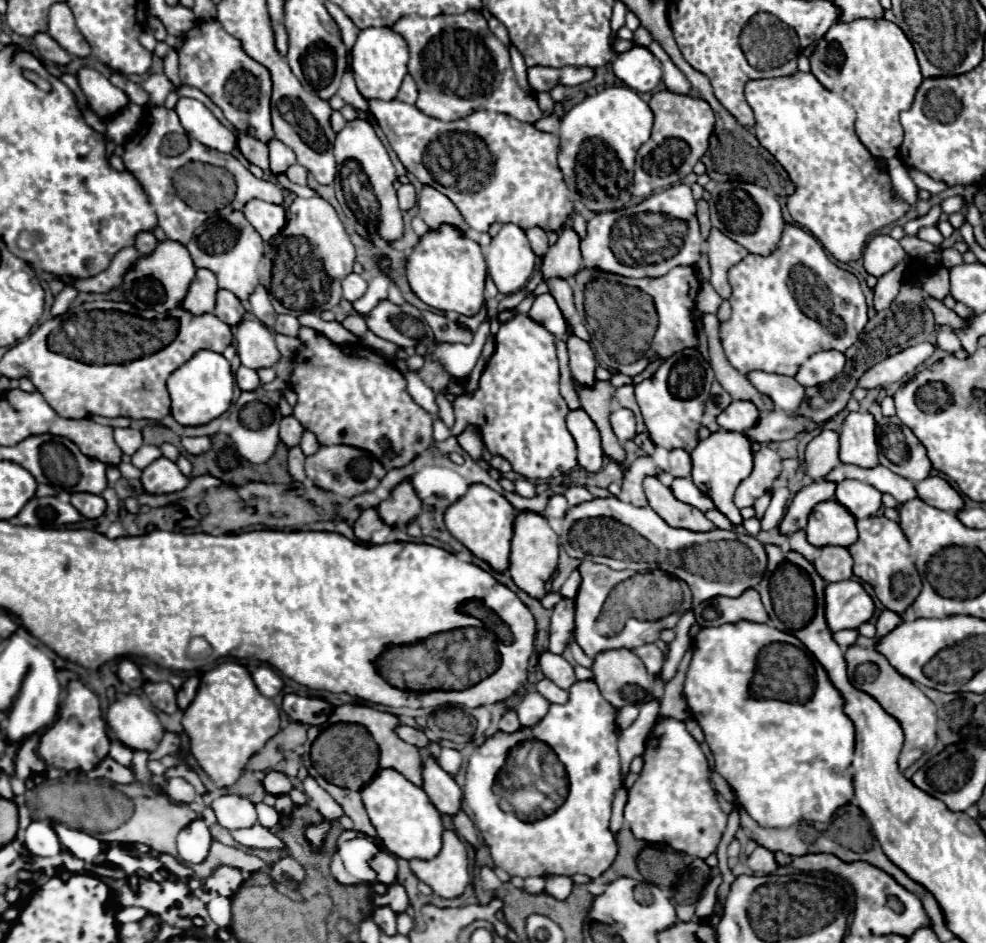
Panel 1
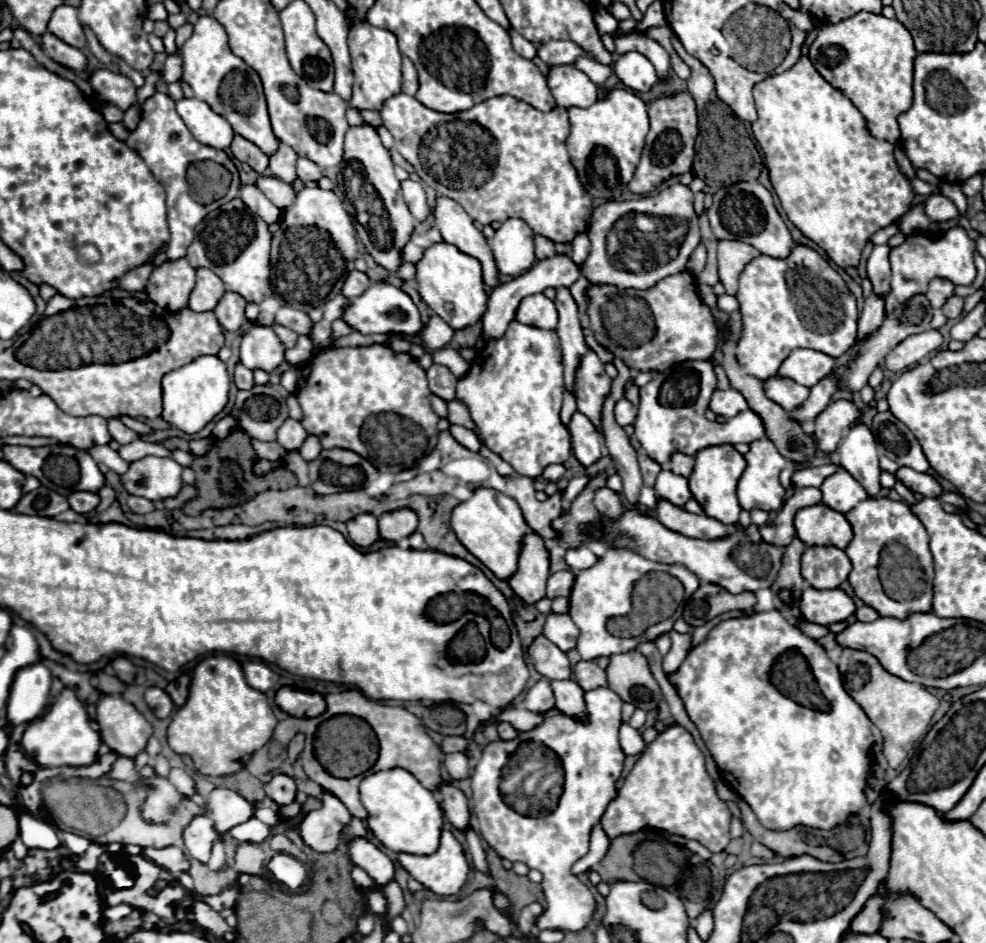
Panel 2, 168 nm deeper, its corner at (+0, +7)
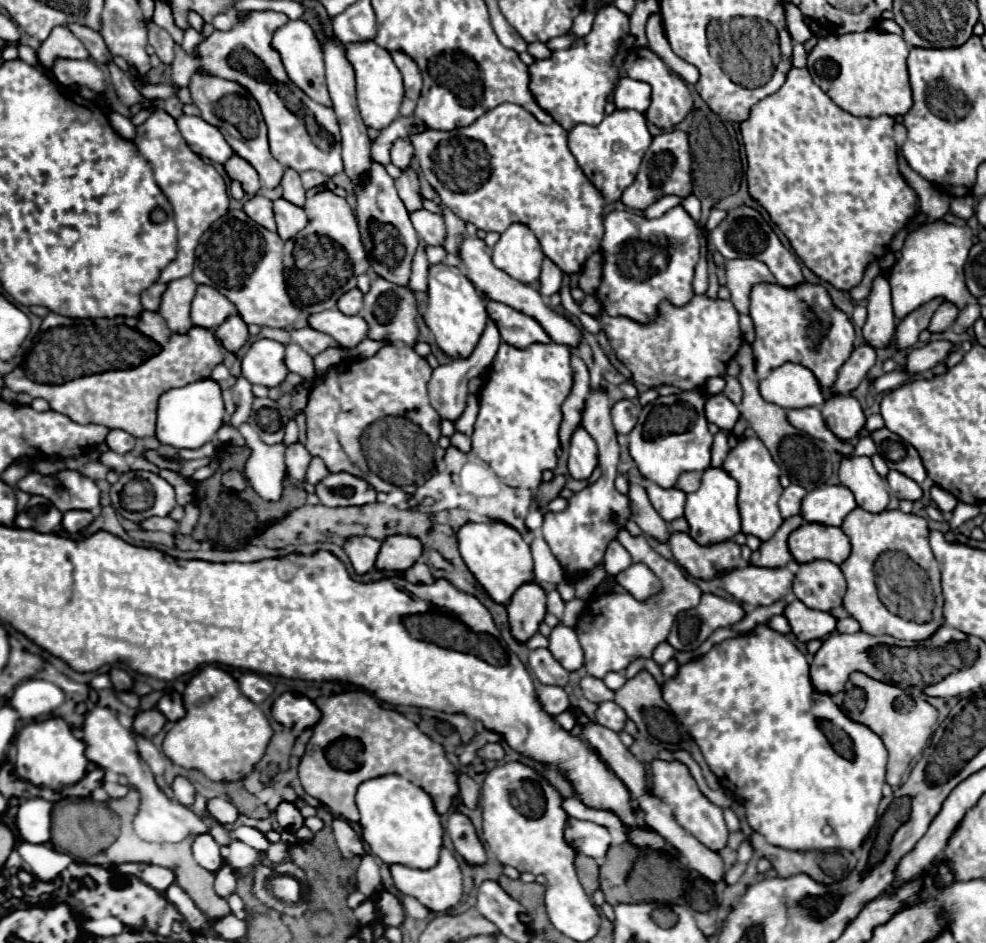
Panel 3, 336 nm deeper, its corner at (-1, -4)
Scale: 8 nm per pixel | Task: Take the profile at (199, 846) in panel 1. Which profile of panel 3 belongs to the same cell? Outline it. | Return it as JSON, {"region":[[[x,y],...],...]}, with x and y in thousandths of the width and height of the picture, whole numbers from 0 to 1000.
{"region":[[[211,883],[201,885],[197,890],[197,894],[195,894],[195,907],[197,907],[201,917],[205,917],[207,922],[211,922],[215,926],[221,924],[227,917],[227,911],[223,907],[223,896]]]}

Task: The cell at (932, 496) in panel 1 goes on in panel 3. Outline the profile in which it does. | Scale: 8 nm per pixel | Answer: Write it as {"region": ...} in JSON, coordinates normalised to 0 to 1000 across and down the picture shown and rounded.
{"region":[[[903,499],[899,504],[899,512],[901,512],[901,519],[911,527],[911,529],[923,529],[923,531],[929,531],[935,527],[935,519],[929,510],[925,510],[923,506],[915,504],[913,499]]]}

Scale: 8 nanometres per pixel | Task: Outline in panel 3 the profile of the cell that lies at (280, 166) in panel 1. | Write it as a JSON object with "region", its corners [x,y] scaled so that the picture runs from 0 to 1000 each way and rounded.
{"region":[[[290,179],[286,188],[286,200],[288,200],[288,211],[294,213],[300,220],[308,220],[310,215],[310,200],[304,194],[304,186],[296,179]]]}

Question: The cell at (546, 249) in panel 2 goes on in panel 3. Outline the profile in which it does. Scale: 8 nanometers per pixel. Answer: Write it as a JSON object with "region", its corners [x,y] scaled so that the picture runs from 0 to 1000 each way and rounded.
{"region":[[[552,275],[550,290],[548,290],[548,311],[552,315],[558,315],[566,311],[568,302],[570,302],[570,287],[558,275]]]}

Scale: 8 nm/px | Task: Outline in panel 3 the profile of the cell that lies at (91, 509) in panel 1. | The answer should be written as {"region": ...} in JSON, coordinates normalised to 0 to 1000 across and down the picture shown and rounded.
{"region":[[[67,542],[63,548],[63,561],[71,567],[83,565],[95,552],[91,542]]]}

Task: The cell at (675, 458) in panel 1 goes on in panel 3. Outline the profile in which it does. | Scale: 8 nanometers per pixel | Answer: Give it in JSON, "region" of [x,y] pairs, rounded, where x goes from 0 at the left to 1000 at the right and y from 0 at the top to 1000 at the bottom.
{"region":[[[692,502],[688,506],[686,516],[690,521],[694,521],[694,523],[702,523],[702,521],[706,521],[710,516],[710,508],[712,508],[712,502]]]}

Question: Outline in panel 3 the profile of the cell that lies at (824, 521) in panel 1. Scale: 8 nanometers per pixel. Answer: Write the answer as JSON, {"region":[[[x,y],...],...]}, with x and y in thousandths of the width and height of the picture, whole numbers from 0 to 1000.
{"region":[[[815,555],[801,565],[799,582],[807,597],[836,593],[852,599],[862,589],[862,574],[852,559]]]}

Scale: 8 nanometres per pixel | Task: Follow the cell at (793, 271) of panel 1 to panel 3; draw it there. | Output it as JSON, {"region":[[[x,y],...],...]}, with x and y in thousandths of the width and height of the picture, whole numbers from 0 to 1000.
{"region":[[[781,300],[767,302],[761,311],[761,336],[767,347],[767,362],[763,364],[767,400],[775,402],[779,393],[799,383],[811,385],[832,402],[838,419],[866,370],[866,345],[858,332],[846,326],[838,306],[824,300],[813,300],[805,306]]]}

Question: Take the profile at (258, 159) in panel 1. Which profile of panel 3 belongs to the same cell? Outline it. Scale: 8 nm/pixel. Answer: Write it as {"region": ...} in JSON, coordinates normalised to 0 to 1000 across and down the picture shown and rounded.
{"region":[[[235,164],[229,173],[227,173],[227,179],[231,183],[233,190],[237,192],[243,192],[245,194],[245,200],[249,207],[260,207],[262,200],[264,200],[264,190],[262,190],[262,183],[258,181],[258,177],[247,171],[245,166],[241,164]]]}

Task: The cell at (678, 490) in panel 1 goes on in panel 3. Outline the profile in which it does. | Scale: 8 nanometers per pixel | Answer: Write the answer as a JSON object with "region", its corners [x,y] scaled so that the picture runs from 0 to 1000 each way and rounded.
{"region":[[[657,512],[657,514],[655,514],[655,523],[657,523],[657,527],[659,527],[661,538],[667,542],[667,546],[669,546],[675,555],[692,548],[696,525],[694,525],[690,519],[686,519],[686,516],[682,516],[682,519],[671,519],[671,516],[667,516],[665,512]]]}

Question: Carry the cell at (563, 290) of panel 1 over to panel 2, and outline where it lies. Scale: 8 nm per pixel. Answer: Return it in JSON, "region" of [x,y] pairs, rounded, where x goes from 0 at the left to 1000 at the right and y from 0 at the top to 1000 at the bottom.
{"region":[[[567,305],[563,314],[563,324],[567,331],[565,354],[571,369],[571,388],[573,388],[573,411],[581,414],[583,392],[587,388],[589,378],[595,373],[595,365],[587,344],[587,327],[579,314],[577,305]]]}

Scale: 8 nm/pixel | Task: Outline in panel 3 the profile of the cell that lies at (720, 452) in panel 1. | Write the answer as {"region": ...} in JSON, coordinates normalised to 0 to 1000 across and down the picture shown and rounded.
{"region":[[[716,497],[712,504],[712,514],[708,521],[696,525],[694,550],[698,552],[698,567],[706,572],[706,576],[732,576],[734,572],[742,572],[751,565],[751,544],[746,536],[748,512],[734,497]]]}

